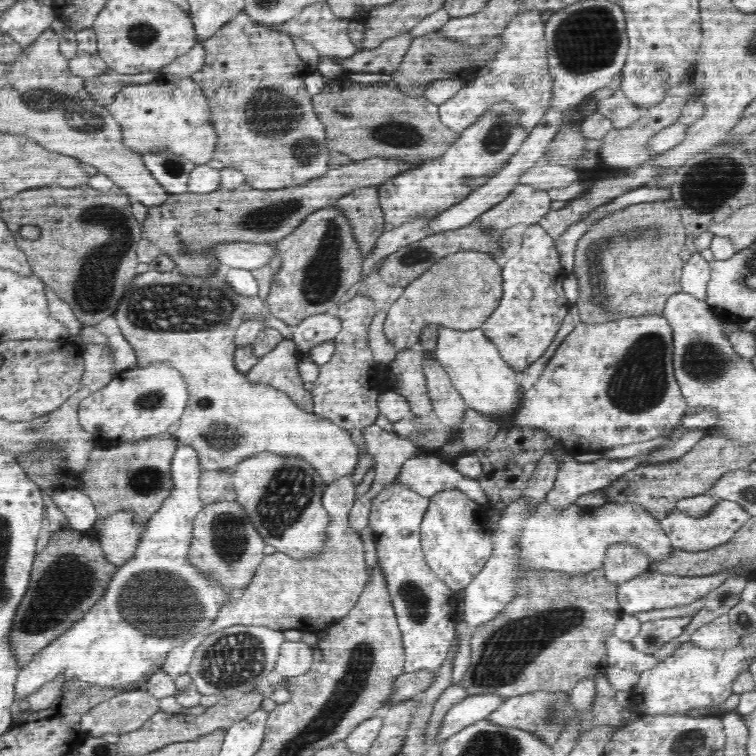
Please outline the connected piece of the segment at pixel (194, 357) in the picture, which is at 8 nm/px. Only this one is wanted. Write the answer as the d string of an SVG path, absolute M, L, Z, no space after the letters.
M149 268L132 280L114 314L122 335L135 350L138 367L164 362L175 367L184 377L188 402L178 423L169 429L169 433L178 444L187 444L196 450L202 471L231 471L238 462L254 454L274 452L278 456L299 456L306 460L326 485L350 476L358 464L359 451L348 431L313 412L302 410L288 394L264 383L248 381L247 374L236 369L234 336L244 320L259 318L266 327L280 331L286 339L292 339L293 334L288 330L289 324L272 315L267 303L259 296L246 297L236 293L224 278L224 272L221 271L202 280L196 276L177 274L176 271L158 272Z

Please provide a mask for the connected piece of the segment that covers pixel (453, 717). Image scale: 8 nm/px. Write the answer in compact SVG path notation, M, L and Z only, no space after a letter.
M480 694L477 696L467 696L464 701L454 704L444 716L444 722L436 734L436 742L445 741L456 732L472 726L474 722L480 722L494 712L504 699L498 695Z

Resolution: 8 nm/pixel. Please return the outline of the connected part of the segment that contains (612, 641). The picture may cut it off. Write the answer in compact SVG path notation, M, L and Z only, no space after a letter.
M615 634L606 638L608 665L631 670L642 676L644 671L654 669L660 662L656 657L635 650L630 643L620 641Z

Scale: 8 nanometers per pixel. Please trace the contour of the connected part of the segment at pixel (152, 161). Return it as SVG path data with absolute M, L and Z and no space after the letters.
M169 150L148 152L142 159L152 177L168 191L168 194L188 192L188 178L195 170L195 165L190 160L177 156Z

